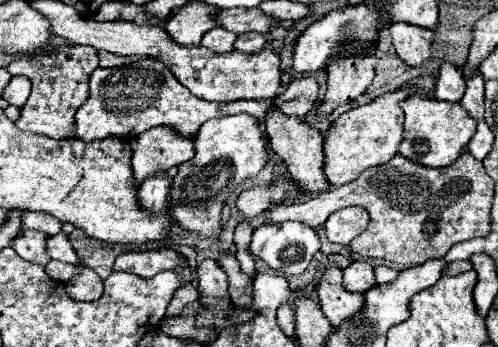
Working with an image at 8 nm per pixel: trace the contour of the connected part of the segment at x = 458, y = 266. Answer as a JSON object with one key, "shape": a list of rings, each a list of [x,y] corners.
{"shape":[[[453,261],[453,263],[447,263],[445,269],[443,269],[443,275],[459,275],[463,271],[469,271],[473,269],[471,261]]]}

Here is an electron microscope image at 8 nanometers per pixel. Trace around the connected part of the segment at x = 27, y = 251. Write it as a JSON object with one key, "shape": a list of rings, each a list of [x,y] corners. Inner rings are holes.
{"shape":[[[23,231],[21,235],[17,235],[11,241],[11,247],[25,261],[37,263],[37,265],[47,265],[51,261],[51,257],[47,257],[45,239],[47,239],[47,235],[41,231]]]}

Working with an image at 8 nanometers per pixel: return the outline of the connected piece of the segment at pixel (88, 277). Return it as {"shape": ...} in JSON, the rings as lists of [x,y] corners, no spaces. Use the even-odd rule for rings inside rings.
{"shape":[[[79,263],[79,267],[81,267],[81,271],[65,283],[67,295],[75,301],[95,301],[95,299],[99,299],[103,295],[101,277],[91,267],[85,267],[83,263]]]}

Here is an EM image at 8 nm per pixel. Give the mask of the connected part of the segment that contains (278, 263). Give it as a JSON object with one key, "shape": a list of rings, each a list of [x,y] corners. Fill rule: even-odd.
{"shape":[[[285,221],[285,223],[275,223],[275,225],[265,223],[259,229],[255,229],[249,251],[261,261],[265,261],[271,269],[283,269],[287,275],[299,275],[309,267],[319,247],[321,243],[313,227],[305,223],[297,223],[297,221]]]}

